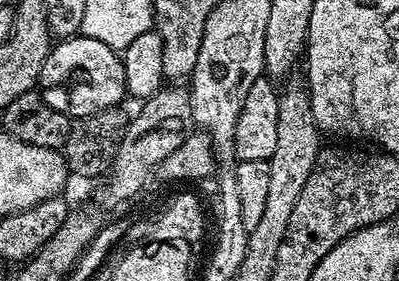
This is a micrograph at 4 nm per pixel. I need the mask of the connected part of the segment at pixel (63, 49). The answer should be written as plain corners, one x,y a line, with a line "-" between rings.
82,33
70,39
59,39
47,54
42,66
40,84
47,87
59,87
75,79
71,92
67,95
65,110
75,119
84,119
98,111
120,106
127,95
125,85
125,69
120,52
101,41
93,41
93,37

